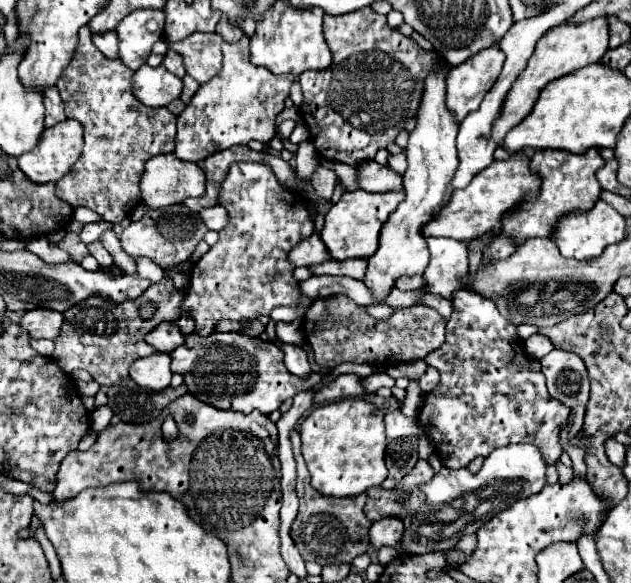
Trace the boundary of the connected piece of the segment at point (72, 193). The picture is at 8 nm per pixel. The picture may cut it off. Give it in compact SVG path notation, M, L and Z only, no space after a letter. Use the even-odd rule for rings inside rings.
M89 27L79 29L79 43L75 55L65 69L65 73L57 81L59 95L65 103L65 115L77 119L85 129L85 147L79 161L71 167L63 181L55 185L55 193L61 201L69 203L73 209L89 207L103 221L121 223L131 211L141 203L139 195L139 179L143 173L143 165L157 153L171 153L175 147L175 115L165 107L145 107L133 95L133 71L125 67L119 59L107 59L91 39Z

